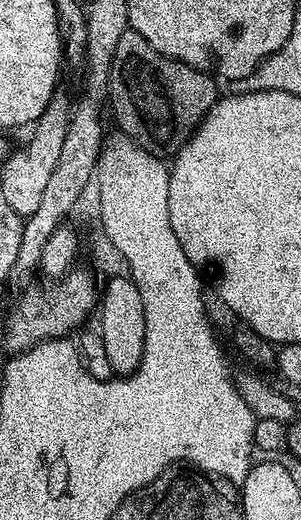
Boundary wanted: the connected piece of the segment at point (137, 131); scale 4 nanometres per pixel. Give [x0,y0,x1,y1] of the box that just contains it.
[106,30,217,158]

